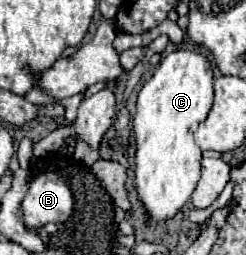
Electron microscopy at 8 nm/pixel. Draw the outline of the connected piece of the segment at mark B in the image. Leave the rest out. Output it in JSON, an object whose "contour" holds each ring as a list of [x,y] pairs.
{"contour":[[[52,171],[38,175],[26,199],[22,199],[22,221],[28,229],[40,229],[46,223],[64,223],[74,209],[70,187]]]}

